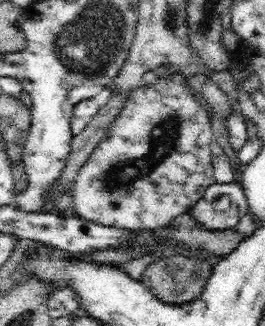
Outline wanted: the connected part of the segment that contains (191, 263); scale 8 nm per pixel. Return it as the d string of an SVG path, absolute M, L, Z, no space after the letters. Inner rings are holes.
M163 256L146 267L140 281L164 303L190 303L204 291L213 267L204 259Z

